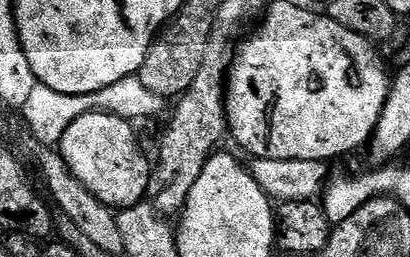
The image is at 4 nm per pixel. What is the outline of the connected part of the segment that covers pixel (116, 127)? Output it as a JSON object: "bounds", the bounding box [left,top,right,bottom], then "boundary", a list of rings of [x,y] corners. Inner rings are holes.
{"bounds":[58,113,152,210],"boundary":[[[112,113],[81,115],[65,131],[58,143],[60,155],[69,171],[90,191],[113,210],[128,209],[147,197],[152,162],[147,162],[139,137],[130,120]]]}

